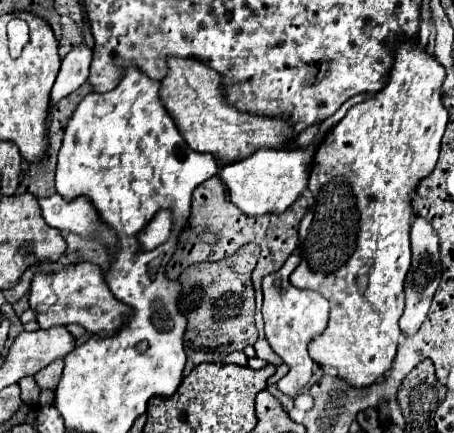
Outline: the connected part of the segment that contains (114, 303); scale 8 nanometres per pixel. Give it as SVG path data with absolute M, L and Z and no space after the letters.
M90 262L68 266L56 274L36 274L30 288L30 308L36 312L38 324L44 330L52 326L80 324L90 334L100 336L120 330L124 318L132 316L132 310L112 296L102 270Z

